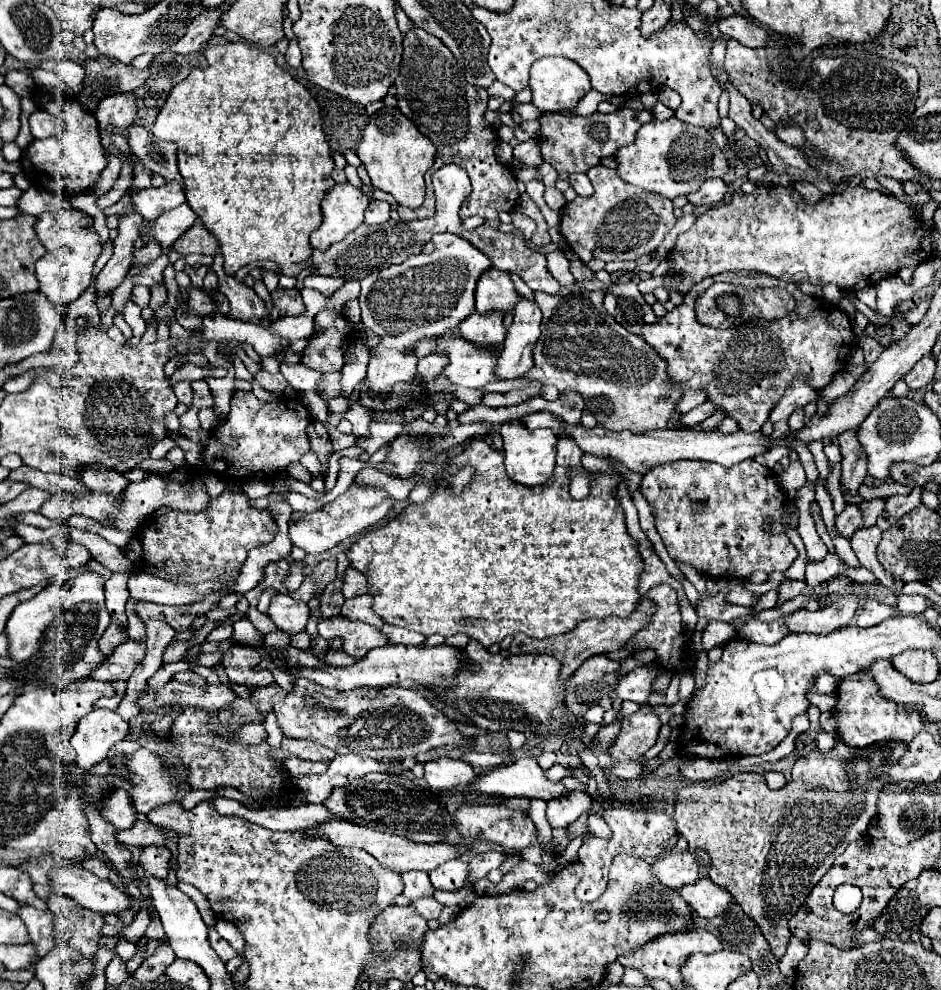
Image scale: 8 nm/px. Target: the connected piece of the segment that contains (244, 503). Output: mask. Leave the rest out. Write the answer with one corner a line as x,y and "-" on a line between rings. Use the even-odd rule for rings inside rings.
225,490
221,496
211,498
209,508
201,512
153,512
145,518
145,524
137,528
129,548
123,552
135,562
135,572
151,572
163,580
195,584
219,578
223,582
231,582
225,580
225,574
235,576
243,566
247,552
271,542
275,534
277,522
269,510
257,510
251,506
251,498
243,490

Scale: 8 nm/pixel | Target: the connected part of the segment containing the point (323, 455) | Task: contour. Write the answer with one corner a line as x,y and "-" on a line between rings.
313,422
313,424
309,424
307,430
309,430
311,448
317,452
319,462
327,462
327,456
331,454
331,440
329,440
325,426
319,424
319,422

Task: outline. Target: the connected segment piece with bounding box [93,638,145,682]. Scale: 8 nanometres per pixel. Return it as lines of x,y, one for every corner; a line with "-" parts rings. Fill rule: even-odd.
145,638
143,640
127,640
125,644
119,644
115,648
113,656
107,656
107,660
93,672
95,680
101,682
113,682
113,680
127,680
137,664
145,658

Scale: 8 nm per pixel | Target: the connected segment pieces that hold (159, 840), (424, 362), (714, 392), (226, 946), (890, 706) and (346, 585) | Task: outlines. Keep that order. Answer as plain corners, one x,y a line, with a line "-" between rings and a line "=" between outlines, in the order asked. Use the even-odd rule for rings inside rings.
137,820
137,824
131,830
119,830
117,840
123,846
137,846
137,848
159,846
159,848
167,848
167,834
169,834
169,828
165,828
165,826
157,826
149,820
147,822
=
433,354
433,356
421,358
419,364
417,364
417,370
419,370
421,376
437,376
445,364
447,364
447,358
445,356
=
723,272
713,278
705,278
697,282
685,296
683,304
675,306
671,312
667,312
661,320
655,324
643,326
643,338
659,352
661,358
669,362
669,376
673,382
685,384
687,388
705,388
709,394
709,400
713,400
721,410
727,412
729,418
737,420
743,432
757,432
761,426
769,420
769,412
775,408
777,400
781,400
785,388
801,374
809,376
809,384
815,388
827,386
833,376
845,366
845,358
849,354
849,338
851,338
851,348
855,348
855,334
851,330
851,320
845,312
835,308
833,304
803,294
793,282
781,282
773,276
761,276
757,272
-
713,282
731,282
734,286
747,286
747,288
770,287
785,288
797,302
795,310
779,320
747,320
743,322
743,328
737,330
713,330
697,322
693,302
697,300
699,294
703,294
=
215,928
209,930
209,942
211,942
211,946
213,946
215,952
217,952
217,956
219,956
223,962
227,962
227,960
231,960
231,958
237,956
237,952
231,948
231,944
229,944
227,940
223,940
223,938
215,932
=
853,674
853,676
843,678
837,688
837,694
839,694
839,702
835,706
835,718
839,722
837,736
841,742
849,746
863,748
863,746
883,742
883,740
911,742
923,730
921,716
915,712
907,712
905,706
879,696
877,686
873,684
871,676
=
347,568
343,578
343,596
355,598
361,594
367,594
367,590
369,590
369,582
365,580
365,574
357,572
355,568

